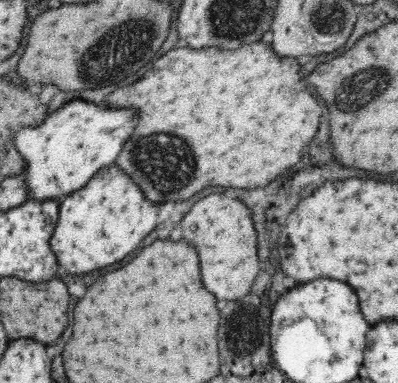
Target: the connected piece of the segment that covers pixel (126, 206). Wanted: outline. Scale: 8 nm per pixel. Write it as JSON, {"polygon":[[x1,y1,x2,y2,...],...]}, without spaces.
{"polygon":[[118,167,98,171,84,189,74,191,59,203,60,219,50,245,58,253,58,261,68,273,80,275,108,267,128,257,158,223,158,205,146,199,142,189]]}

